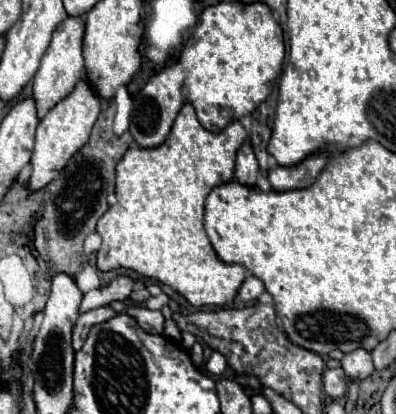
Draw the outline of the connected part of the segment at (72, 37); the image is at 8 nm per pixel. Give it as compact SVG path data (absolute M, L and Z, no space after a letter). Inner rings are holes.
M67 17L55 31L53 39L41 59L41 67L37 69L33 77L33 99L37 105L37 117L43 119L49 109L53 109L63 97L67 97L79 79L83 77L83 55L81 55L81 43L83 43L83 33L85 33L85 23L81 17Z

